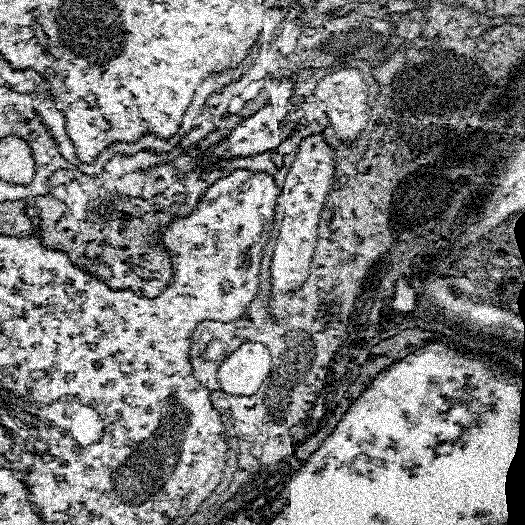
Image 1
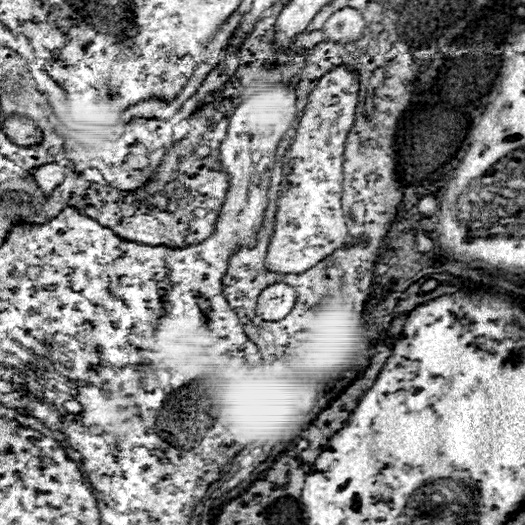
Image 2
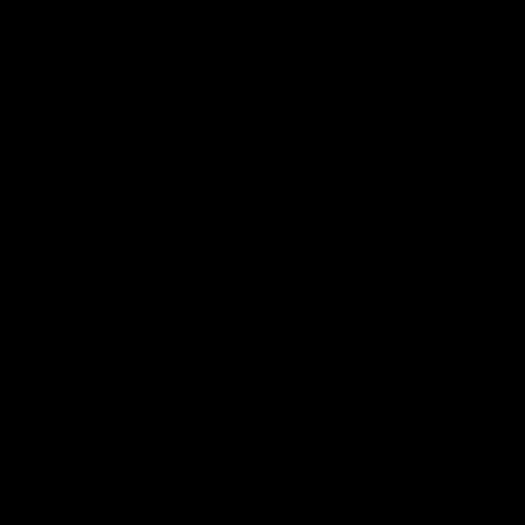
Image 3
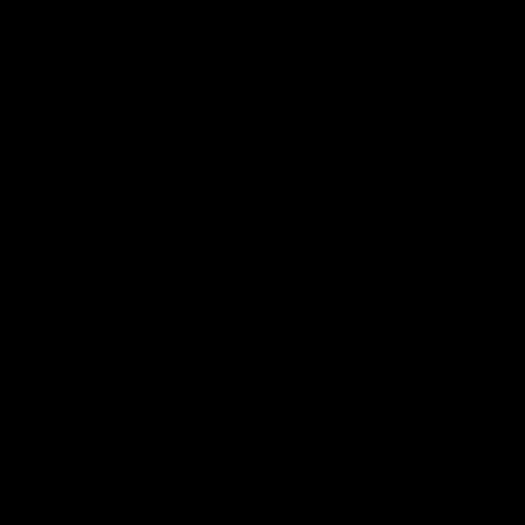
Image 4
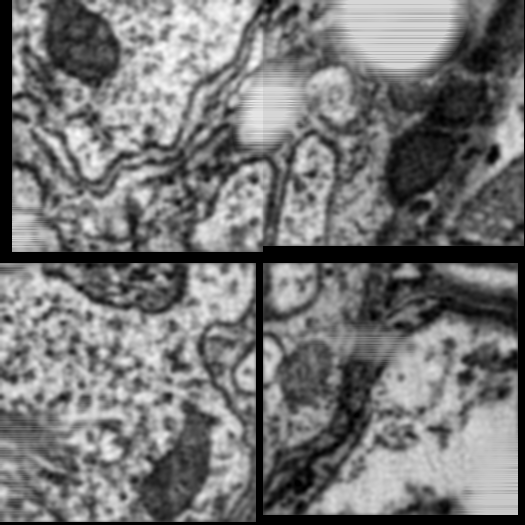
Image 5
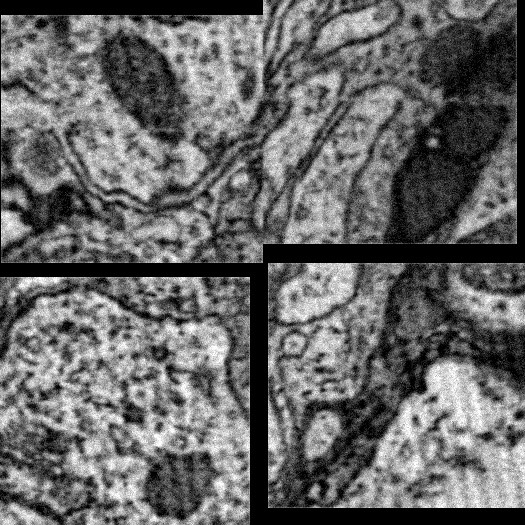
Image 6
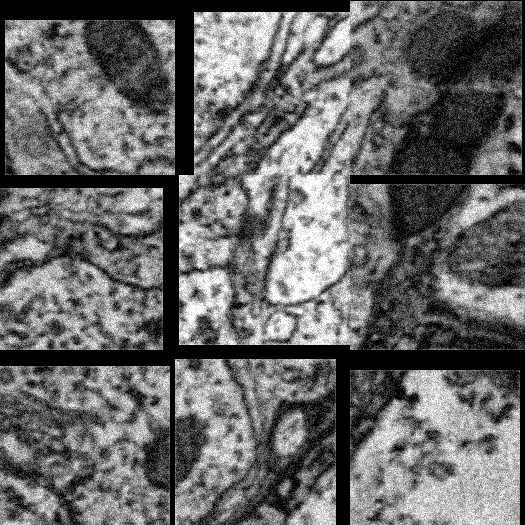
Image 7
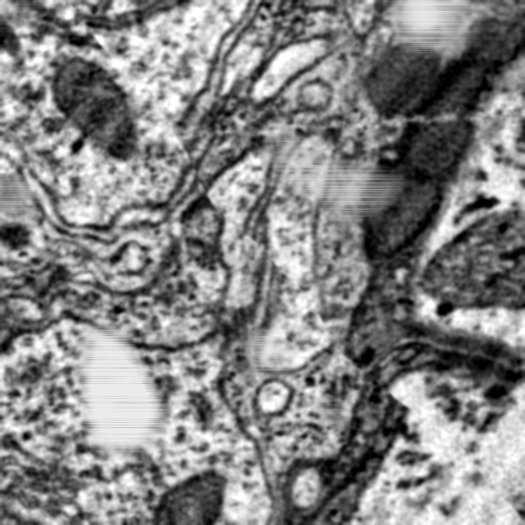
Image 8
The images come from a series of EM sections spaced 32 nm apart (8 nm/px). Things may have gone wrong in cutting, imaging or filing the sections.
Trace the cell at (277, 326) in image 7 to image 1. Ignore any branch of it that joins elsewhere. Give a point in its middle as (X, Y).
(243, 374)

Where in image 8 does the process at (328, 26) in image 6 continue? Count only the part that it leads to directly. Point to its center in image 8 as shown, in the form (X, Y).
(297, 57)

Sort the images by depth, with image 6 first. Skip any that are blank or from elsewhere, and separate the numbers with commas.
6, 7, 8, 2, 5, 1

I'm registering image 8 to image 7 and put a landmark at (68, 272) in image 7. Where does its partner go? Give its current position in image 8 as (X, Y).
(71, 336)

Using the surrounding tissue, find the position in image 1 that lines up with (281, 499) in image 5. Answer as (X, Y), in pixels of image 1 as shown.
(247, 509)

